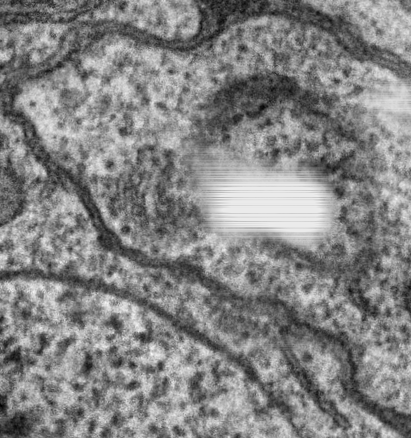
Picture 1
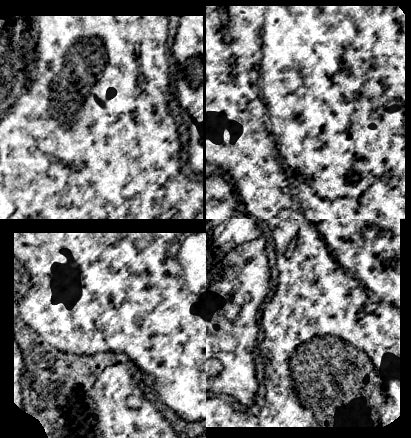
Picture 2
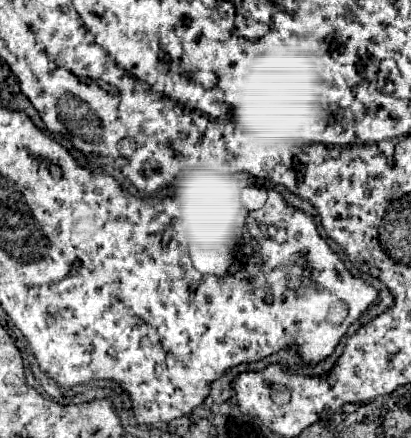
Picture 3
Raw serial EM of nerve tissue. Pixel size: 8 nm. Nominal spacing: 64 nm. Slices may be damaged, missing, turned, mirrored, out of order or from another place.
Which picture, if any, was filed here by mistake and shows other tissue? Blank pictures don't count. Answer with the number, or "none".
none

